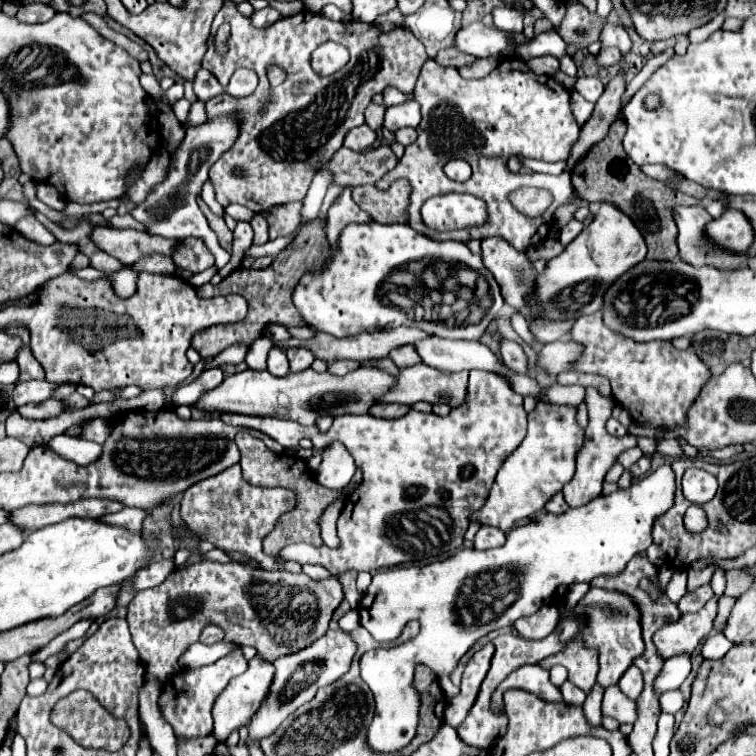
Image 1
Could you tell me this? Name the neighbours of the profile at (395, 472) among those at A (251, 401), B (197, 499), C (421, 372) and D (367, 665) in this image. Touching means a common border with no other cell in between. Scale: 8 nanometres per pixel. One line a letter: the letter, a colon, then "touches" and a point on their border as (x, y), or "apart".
A: touches (267, 416)
B: touches (294, 561)
C: touches (465, 393)
D: touches (390, 566)

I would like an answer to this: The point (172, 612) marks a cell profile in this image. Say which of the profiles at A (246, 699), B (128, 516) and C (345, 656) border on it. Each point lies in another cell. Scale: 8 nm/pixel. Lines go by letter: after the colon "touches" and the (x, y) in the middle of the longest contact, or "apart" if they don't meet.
A: touches (263, 659)
B: apart
C: touches (301, 649)

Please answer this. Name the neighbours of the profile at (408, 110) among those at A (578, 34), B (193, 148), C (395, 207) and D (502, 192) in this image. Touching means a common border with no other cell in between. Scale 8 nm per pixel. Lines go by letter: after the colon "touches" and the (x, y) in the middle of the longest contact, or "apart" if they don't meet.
A: apart
B: apart
C: apart
D: touches (419, 110)

